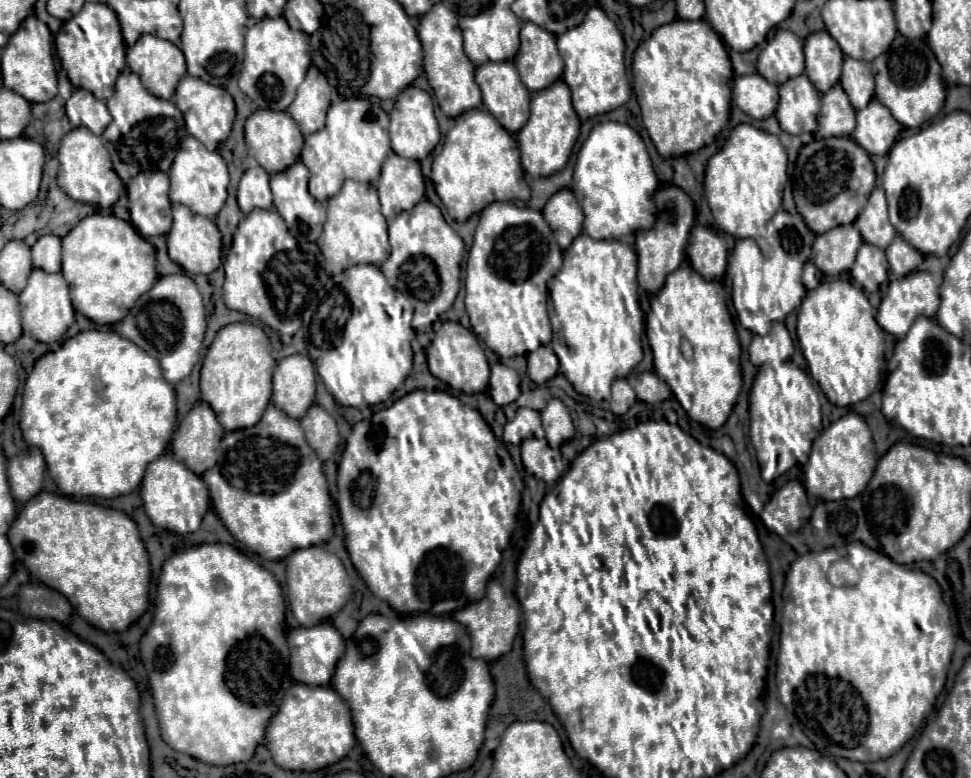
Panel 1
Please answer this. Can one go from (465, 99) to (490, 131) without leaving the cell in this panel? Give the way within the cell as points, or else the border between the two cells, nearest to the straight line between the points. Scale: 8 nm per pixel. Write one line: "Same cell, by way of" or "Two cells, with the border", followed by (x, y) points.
Two cells, with the border (457, 117), (463, 114), (463, 112), (468, 112), (469, 110), (482, 107)

